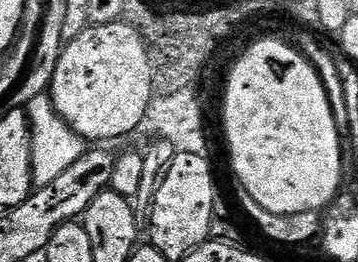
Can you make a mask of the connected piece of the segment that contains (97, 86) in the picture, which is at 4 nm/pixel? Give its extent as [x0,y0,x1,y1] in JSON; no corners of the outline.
[50,22,154,144]

